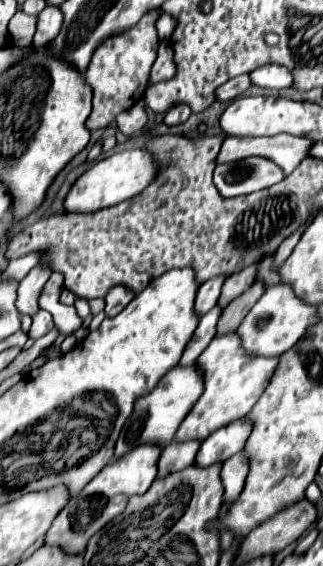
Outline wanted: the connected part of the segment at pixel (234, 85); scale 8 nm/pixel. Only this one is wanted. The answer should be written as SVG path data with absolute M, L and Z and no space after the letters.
M248 74L234 77L216 89L218 101L232 101L232 99L236 99L238 95L242 95L251 85L252 83Z

